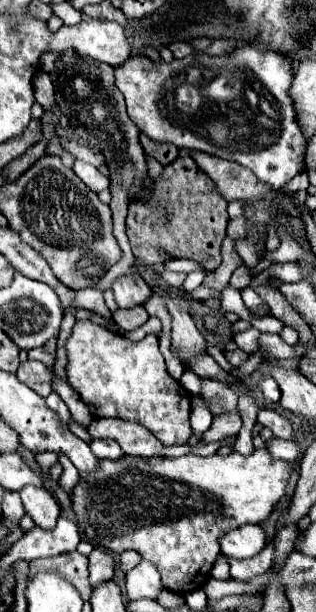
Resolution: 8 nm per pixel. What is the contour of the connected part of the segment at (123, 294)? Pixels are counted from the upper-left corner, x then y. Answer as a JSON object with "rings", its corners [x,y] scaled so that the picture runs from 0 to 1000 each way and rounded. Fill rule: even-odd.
{"rings":[[[427,448],[427,451],[377,451],[358,461],[351,471],[358,471],[364,493],[370,493],[377,503],[446,500],[478,484],[478,471],[459,464],[459,458],[440,448]]]}

